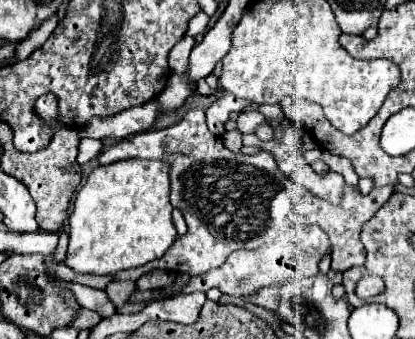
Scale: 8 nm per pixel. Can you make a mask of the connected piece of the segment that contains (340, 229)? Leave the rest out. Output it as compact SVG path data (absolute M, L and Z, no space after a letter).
M190 110L178 124L166 130L142 132L130 140L104 144L100 164L106 166L128 158L158 158L170 164L170 204L182 212L188 232L180 236L162 258L142 268L120 272L114 276L116 280L138 280L156 268L192 276L202 274L222 266L234 250L256 250L268 244L280 230L308 224L318 224L328 234L332 246L331 269L343 273L366 260L360 228L382 208L394 190L392 186L374 188L368 196L360 196L358 188L348 186L348 194L334 206L282 174L268 152L242 156L226 150L220 136L208 130L204 110Z

